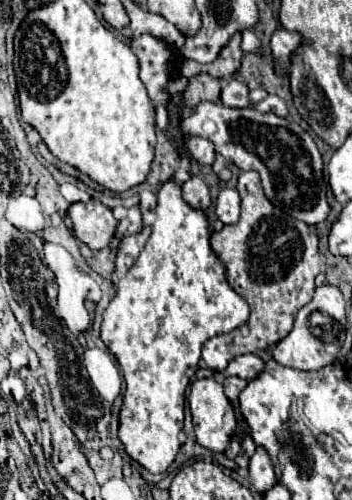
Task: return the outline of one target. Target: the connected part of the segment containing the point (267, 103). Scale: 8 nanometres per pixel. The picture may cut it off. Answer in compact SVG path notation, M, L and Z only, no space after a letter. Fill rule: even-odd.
M267 96L265 100L261 100L257 106L255 106L259 112L265 112L265 114L275 114L275 116L287 116L287 106L285 102L279 98L279 96Z

